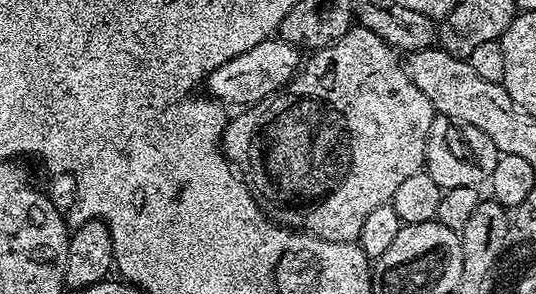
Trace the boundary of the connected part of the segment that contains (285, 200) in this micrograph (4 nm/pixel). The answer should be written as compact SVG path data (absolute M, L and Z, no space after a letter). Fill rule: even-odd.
M356 24L341 39L337 39L332 45L323 49L314 50L311 57L302 62L301 68L295 78L280 93L272 97L266 97L255 105L248 105L242 111L230 118L227 122L227 130L223 132L221 148L227 155L228 162L237 167L238 176L247 185L247 190L255 196L255 201L266 217L276 221L279 225L285 225L289 229L298 229L305 233L311 233L333 243L345 243L346 241L358 242L361 235L361 227L365 219L376 207L388 204L393 191L397 186L409 179L409 175L417 175L425 165L425 147L429 139L429 127L437 116L433 103L425 99L425 94L417 88L417 83L409 79L406 68L401 64L401 57L396 50L391 48L381 35L369 31L365 26Z

